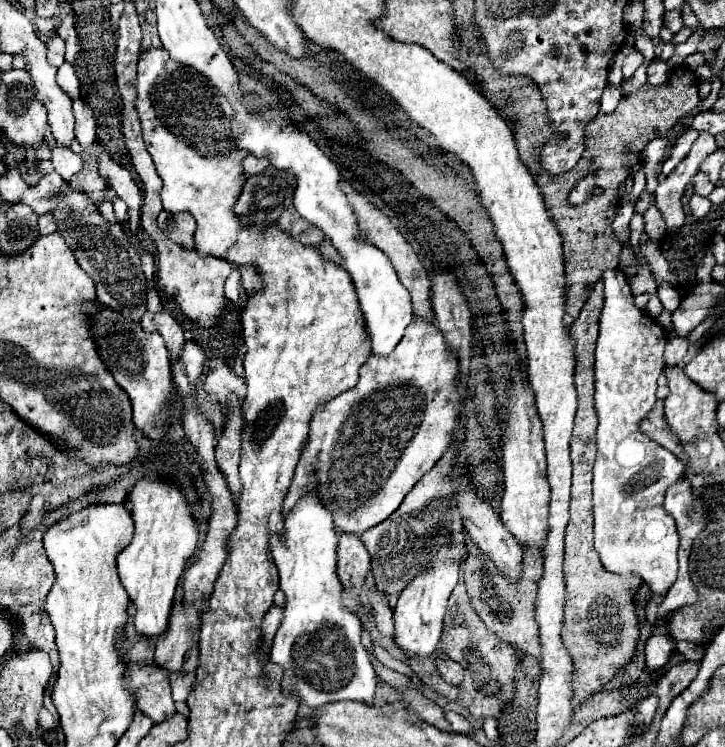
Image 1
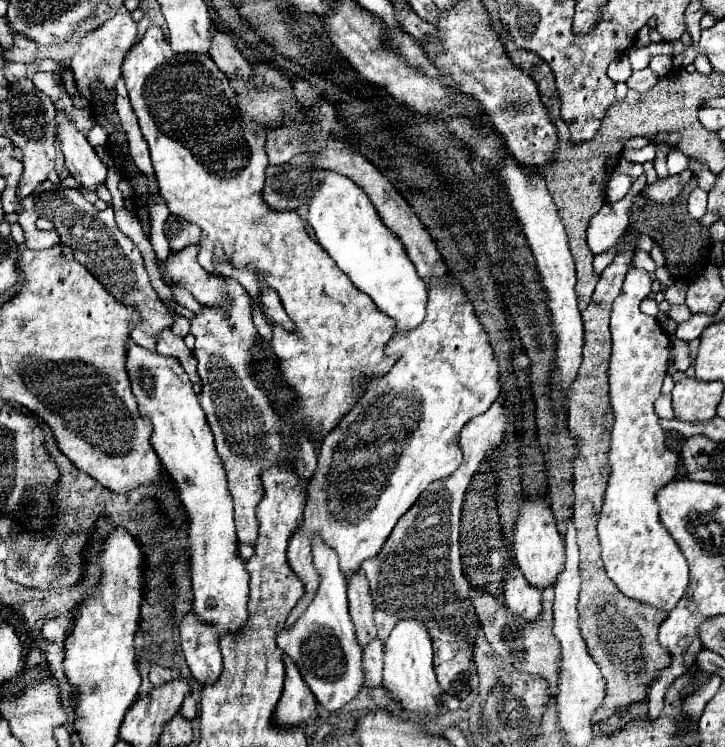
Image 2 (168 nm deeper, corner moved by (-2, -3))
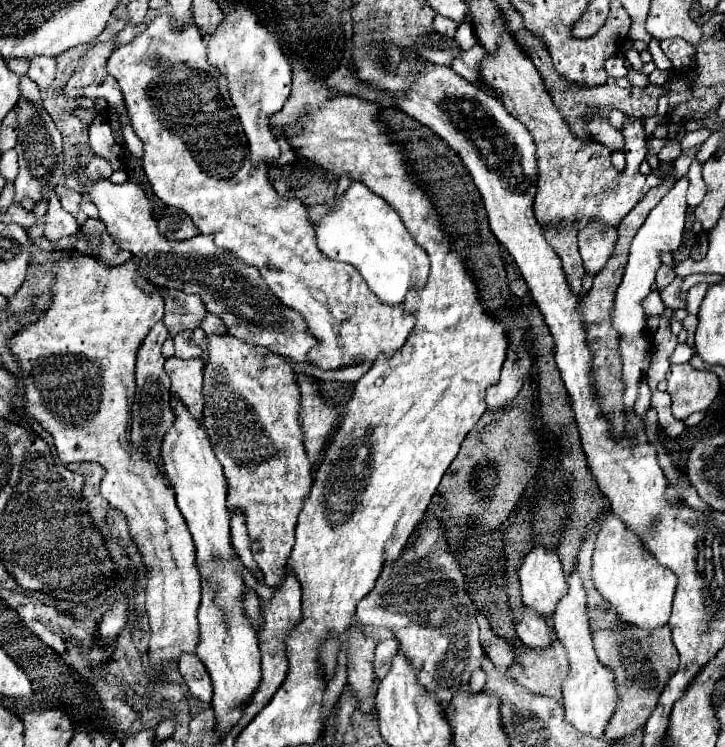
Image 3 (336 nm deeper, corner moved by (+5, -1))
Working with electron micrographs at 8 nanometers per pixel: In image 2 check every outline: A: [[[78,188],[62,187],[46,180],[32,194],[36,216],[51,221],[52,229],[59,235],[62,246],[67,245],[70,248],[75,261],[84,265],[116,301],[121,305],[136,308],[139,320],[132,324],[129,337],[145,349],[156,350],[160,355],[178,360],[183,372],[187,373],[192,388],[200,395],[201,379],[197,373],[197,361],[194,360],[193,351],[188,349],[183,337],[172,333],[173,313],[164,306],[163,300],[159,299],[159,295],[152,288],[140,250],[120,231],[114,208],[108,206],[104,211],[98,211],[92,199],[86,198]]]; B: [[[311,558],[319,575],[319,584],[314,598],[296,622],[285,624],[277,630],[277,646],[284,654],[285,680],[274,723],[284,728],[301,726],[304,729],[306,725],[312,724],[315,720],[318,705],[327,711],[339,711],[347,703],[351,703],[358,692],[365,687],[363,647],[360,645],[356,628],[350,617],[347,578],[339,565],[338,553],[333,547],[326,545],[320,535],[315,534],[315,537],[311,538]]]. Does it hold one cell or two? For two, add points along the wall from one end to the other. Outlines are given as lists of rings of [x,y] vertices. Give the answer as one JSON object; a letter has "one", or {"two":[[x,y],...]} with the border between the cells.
{"A":{"two":[[170,328],[164,328],[154,338],[155,349]]},"B":{"two":[[284,655],[289,657],[298,670],[303,683],[318,704]]}}

